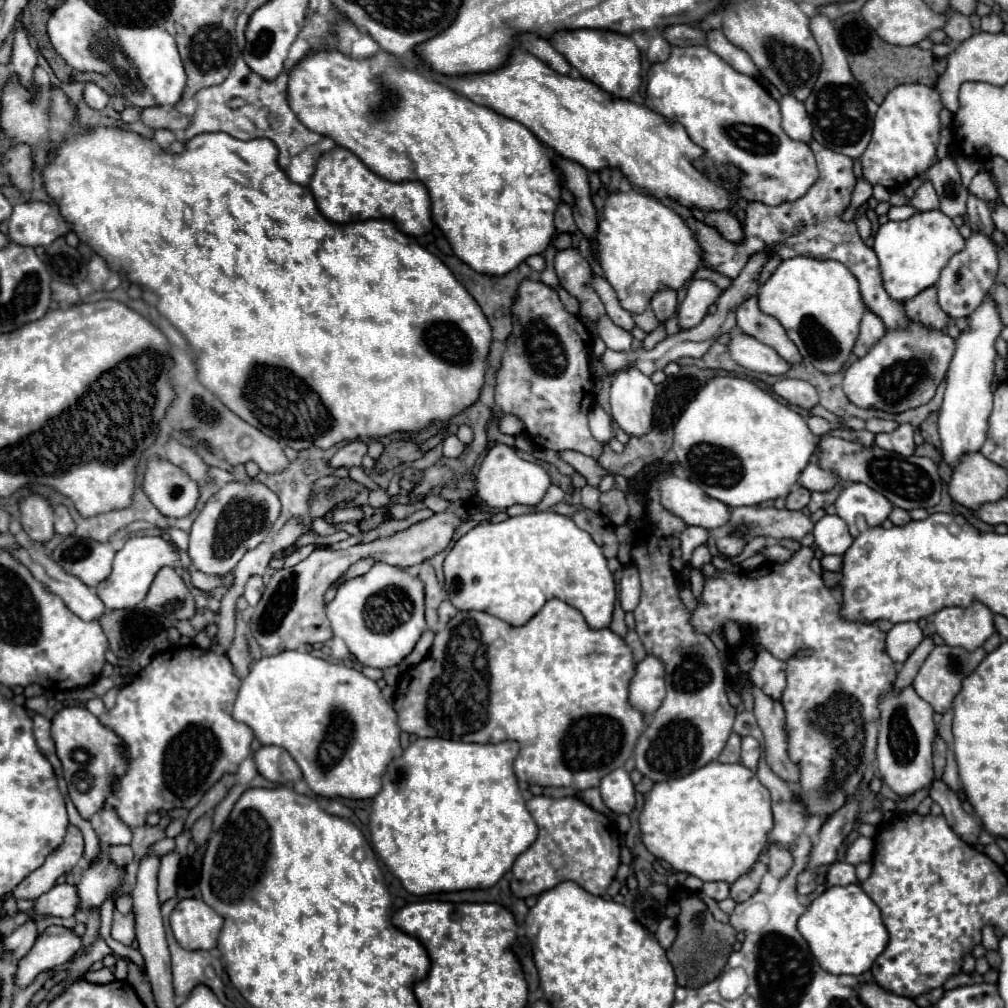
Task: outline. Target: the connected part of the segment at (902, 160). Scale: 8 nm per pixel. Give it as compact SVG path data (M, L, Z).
M920 83L898 85L886 95L884 103L880 105L880 109L874 117L872 141L868 143L866 151L860 157L864 177L870 185L882 185L886 189L904 187L912 177L924 173L936 161L936 149L938 149L938 143L940 143L940 121L938 121L940 109L942 109L940 93L934 87L926 87L926 85L920 85Z

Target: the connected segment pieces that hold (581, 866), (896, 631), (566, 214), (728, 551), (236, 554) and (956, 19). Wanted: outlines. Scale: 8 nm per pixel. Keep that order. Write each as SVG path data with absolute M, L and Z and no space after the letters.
M540 795L532 797L526 807L536 819L540 833L530 849L524 851L512 867L512 893L526 899L530 895L540 895L542 891L554 889L562 881L574 881L592 895L606 895L606 889L620 865L620 847L614 821L590 809L578 797L550 799Z
M896 623L886 635L886 651L894 663L902 665L922 639L924 631L918 623Z
M560 203L560 207L556 209L554 223L556 223L558 233L562 233L562 231L576 231L576 223L572 219L572 209L566 203Z
M726 535L726 537L720 537L720 539L716 541L716 545L718 545L718 551L720 551L724 557L738 557L738 555L742 553L742 549L744 549L746 543L744 543L744 539Z
M252 481L250 485L244 483L228 483L216 495L210 497L206 507L196 517L188 555L192 559L192 569L202 571L212 577L228 575L238 561L244 557L246 551L256 549L262 541L266 541L272 533L272 525L280 515L280 499L262 483Z
M948 9L948 13L950 13L950 19L948 19L944 31L952 39L954 45L960 45L960 43L964 43L966 39L970 39L974 35L974 29L972 29L970 19L966 15L958 15L952 9Z

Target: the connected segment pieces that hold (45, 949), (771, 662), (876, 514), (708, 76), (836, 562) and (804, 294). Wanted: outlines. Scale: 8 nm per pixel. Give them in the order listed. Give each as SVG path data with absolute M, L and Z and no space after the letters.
M48 927L34 943L30 953L18 963L16 985L26 987L42 971L70 961L82 949L82 939L66 927Z
M758 649L756 665L750 671L750 681L770 699L780 701L786 689L786 663L772 657L766 649Z
M850 483L848 487L844 487L834 507L838 517L842 517L848 523L852 537L860 533L856 527L858 515L862 515L870 527L880 527L892 511L892 503L882 493L862 483Z
M706 45L696 47L672 47L668 61L654 63L648 71L646 87L646 107L664 115L670 121L682 123L688 137L704 149L704 157L698 161L698 167L704 169L712 179L726 173L726 163L734 163L742 169L740 195L746 201L760 201L766 205L780 205L784 201L794 201L802 197L814 179L818 177L816 161L806 143L794 143L780 125L780 107L768 95L768 91L748 75L734 71L726 61L722 61Z
M824 555L820 559L822 569L826 571L840 572L842 571L842 557L840 555Z
M810 257L786 259L780 263L776 273L762 285L762 289L758 291L758 301L760 301L760 309L766 315L772 315L774 319L780 321L780 325L786 329L788 337L798 347L804 361L812 363L824 375L834 375L844 369L858 339L860 321L866 311L866 305L858 287L858 279L854 279L854 275L842 263L830 259L820 261Z

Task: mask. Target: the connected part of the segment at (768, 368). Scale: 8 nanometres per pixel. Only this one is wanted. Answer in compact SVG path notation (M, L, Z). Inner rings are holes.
M744 333L734 335L728 349L738 365L756 373L786 375L792 369L792 365L784 361L772 347L766 347L764 343L758 343L754 337Z

